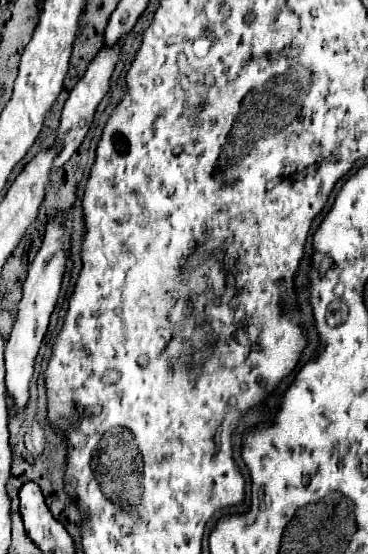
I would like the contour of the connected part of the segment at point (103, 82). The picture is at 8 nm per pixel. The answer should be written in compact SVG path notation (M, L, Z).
M119 43L113 45L113 47L103 47L99 51L99 57L87 67L87 75L83 75L81 81L69 93L69 99L65 101L65 107L63 107L63 113L61 113L61 123L59 123L59 129L57 129L57 137L55 137L55 143L61 145L61 151L53 161L53 171L63 167L69 161L69 157L77 151L77 147L83 143L83 139L85 139L85 135L87 135L87 131L93 123L95 109L101 103L101 99L105 97L105 93L109 91L109 77L111 77L111 73L115 69L115 63L119 59L119 51L121 51Z

